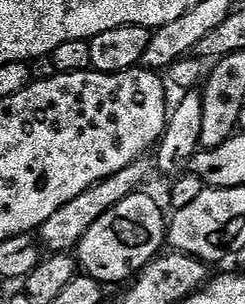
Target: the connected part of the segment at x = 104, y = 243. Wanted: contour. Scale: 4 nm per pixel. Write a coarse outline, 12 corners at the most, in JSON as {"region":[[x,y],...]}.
{"region":[[140,191],[77,246],[82,272],[130,282],[164,248],[168,222]]}

